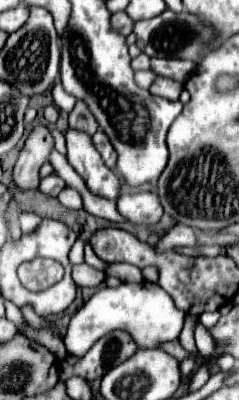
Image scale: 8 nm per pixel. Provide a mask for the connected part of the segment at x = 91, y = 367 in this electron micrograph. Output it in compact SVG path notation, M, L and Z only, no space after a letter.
M112 332L100 338L90 348L90 352L84 354L74 366L62 361L59 366L59 380L65 382L71 376L80 376L86 382L92 382L96 378L102 378L106 374L106 368L128 360L136 350L138 346L126 332Z

